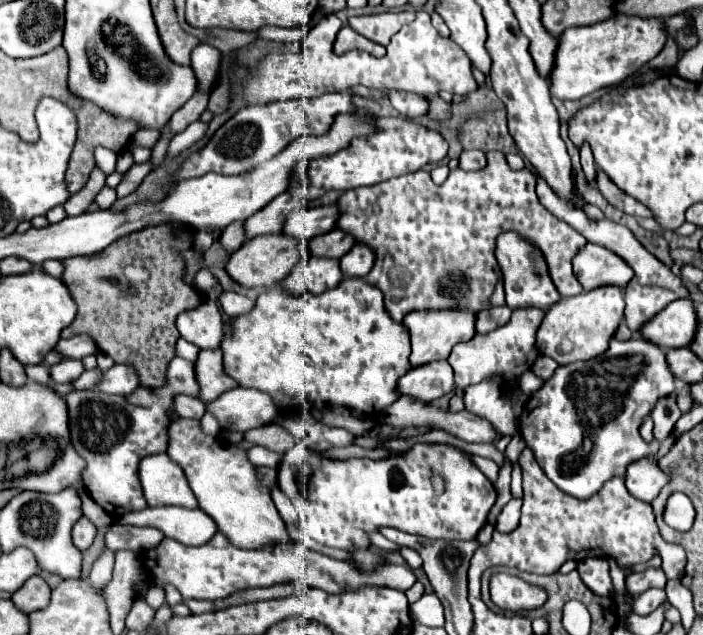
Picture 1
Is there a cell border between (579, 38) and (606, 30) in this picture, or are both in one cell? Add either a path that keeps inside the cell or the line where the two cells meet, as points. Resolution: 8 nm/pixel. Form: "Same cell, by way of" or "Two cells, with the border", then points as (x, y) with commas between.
Same cell, by way of (595, 34)

